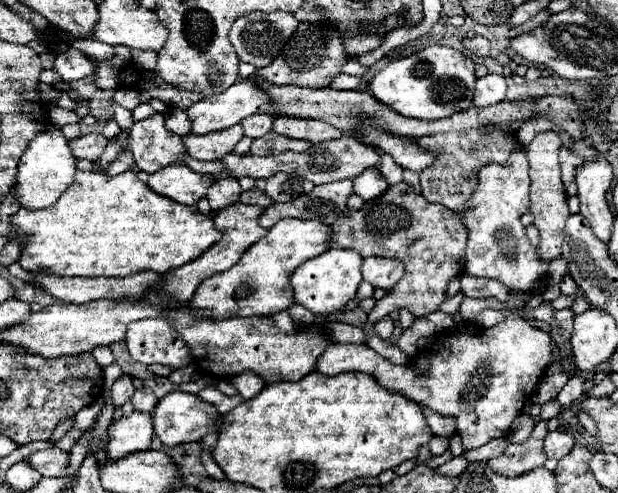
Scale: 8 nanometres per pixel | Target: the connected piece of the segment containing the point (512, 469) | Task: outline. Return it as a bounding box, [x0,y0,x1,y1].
[487,419,547,477]

